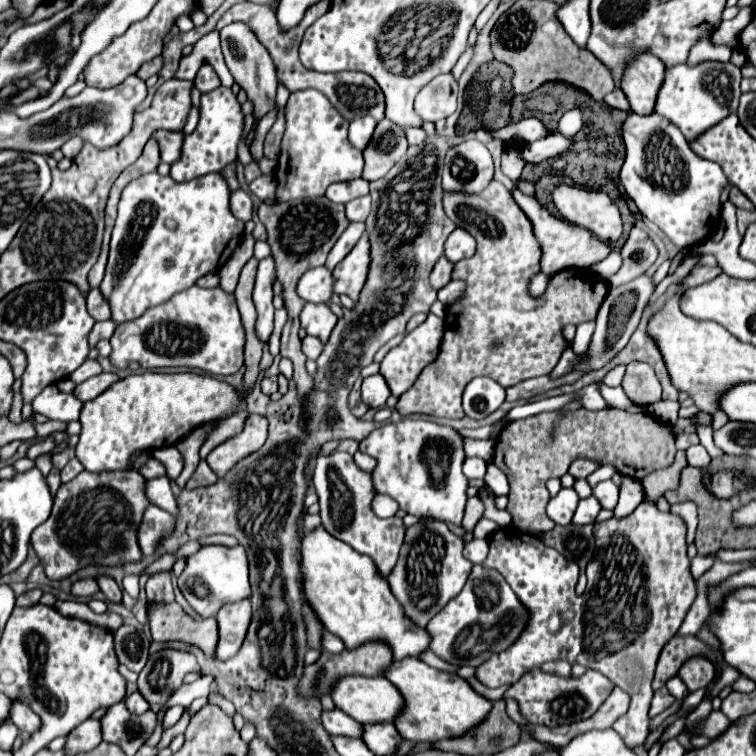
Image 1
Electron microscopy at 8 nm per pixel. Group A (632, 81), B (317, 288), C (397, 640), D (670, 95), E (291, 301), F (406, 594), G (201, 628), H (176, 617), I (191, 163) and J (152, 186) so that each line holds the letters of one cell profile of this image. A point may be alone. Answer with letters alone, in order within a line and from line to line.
A
B
C
D
E
F
G H
I
J

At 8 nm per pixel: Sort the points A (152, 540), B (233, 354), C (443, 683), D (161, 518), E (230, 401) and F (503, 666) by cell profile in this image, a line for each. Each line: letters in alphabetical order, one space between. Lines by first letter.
A D
B
C
E
F

